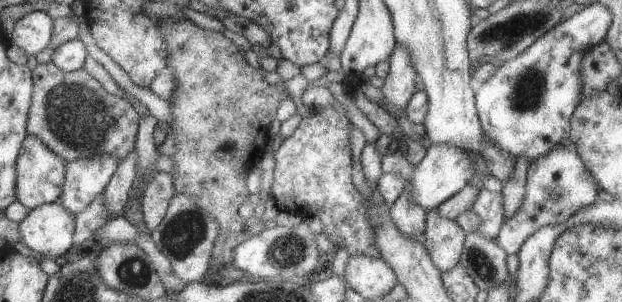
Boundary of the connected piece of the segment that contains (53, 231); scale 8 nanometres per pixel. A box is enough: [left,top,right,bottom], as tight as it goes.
[18,201,76,259]

